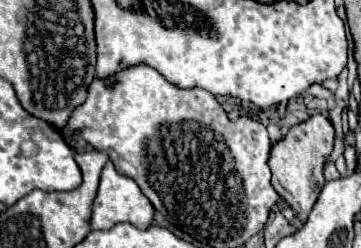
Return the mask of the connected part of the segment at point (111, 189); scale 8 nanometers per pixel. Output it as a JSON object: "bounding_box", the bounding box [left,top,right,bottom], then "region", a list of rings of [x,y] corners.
{"bounding_box":[91,161,153,229],"region":[[[109,161],[103,167],[101,173],[101,181],[99,181],[99,191],[93,203],[93,217],[91,217],[91,229],[111,229],[113,225],[127,221],[133,223],[135,227],[143,229],[149,227],[153,223],[153,205],[151,201],[141,193],[141,189],[137,187],[137,183],[131,177],[125,177],[121,173],[117,173],[113,161]]]}

